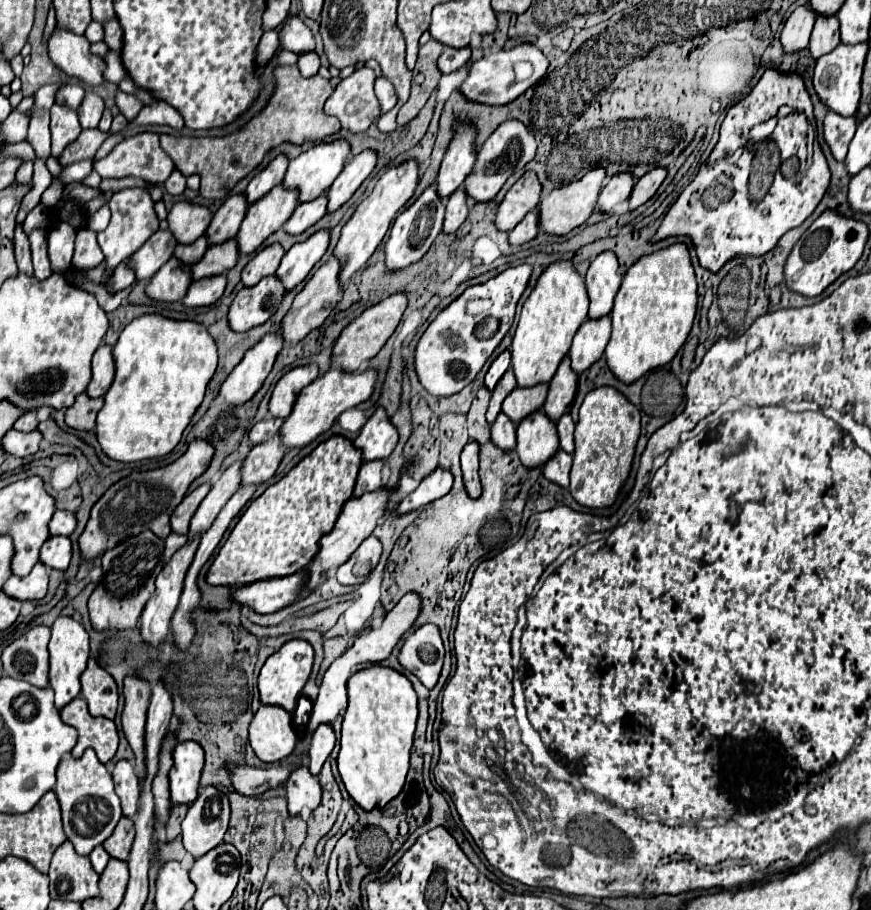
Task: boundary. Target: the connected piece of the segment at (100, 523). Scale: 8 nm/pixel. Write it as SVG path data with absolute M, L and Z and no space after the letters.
M195 439L189 443L185 455L181 455L171 465L151 469L151 471L133 471L129 477L113 483L105 491L105 495L93 505L91 519L79 537L81 559L93 561L107 549L119 545L119 541L127 539L133 533L141 533L145 529L151 529L159 539L165 539L171 533L169 517L173 509L185 497L191 481L197 479L207 469L211 457L213 457L213 447L207 441Z

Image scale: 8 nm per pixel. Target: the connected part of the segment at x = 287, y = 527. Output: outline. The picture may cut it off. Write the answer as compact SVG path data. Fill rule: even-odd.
M333 435L327 441L319 443L307 457L303 457L281 481L267 487L263 495L259 495L247 511L241 515L237 525L233 527L229 539L217 553L211 569L207 573L207 583L211 585L249 585L261 579L285 577L305 569L319 553L319 541L325 533L329 533L343 509L343 503L353 495L355 477L363 465L363 455L355 449L353 441L343 435Z

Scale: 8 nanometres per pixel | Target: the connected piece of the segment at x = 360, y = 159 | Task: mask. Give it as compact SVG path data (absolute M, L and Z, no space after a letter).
M365 149L365 153L351 157L351 161L345 165L345 169L339 173L339 177L327 191L329 195L327 211L339 209L357 191L357 187L371 175L375 165L377 165L375 149Z

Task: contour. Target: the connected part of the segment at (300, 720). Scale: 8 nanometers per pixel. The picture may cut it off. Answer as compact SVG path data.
M301 697L295 711L293 711L293 723L299 727L299 725L307 725L309 721L309 715L311 715L311 701L307 697Z

